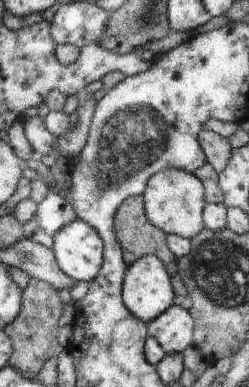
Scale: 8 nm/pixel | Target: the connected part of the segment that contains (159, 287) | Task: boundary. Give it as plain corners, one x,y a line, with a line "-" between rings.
155,255
139,257
126,273
126,305
147,325
172,307
176,299
172,273

